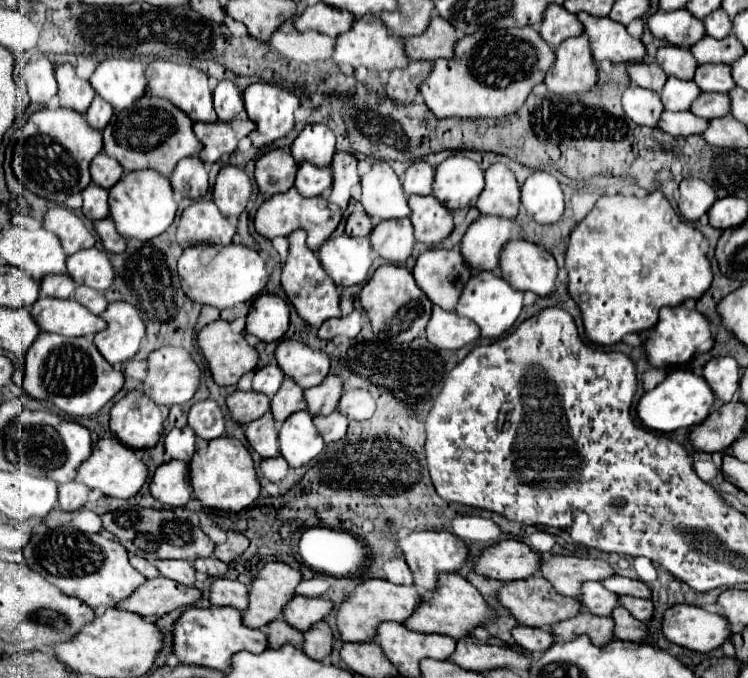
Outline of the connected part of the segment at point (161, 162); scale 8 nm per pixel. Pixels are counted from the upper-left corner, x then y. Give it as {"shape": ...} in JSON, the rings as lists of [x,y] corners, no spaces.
{"shape":[[[144,93],[130,109],[114,111],[104,133],[104,153],[114,157],[124,171],[156,169],[164,177],[170,177],[176,163],[184,157],[200,153],[202,143],[192,131],[192,121],[182,109],[166,99]]]}

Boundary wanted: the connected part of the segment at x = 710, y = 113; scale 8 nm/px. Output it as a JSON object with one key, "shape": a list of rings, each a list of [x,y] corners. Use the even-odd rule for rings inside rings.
{"shape":[[[700,93],[692,103],[690,111],[702,119],[728,115],[728,95],[726,93]]]}

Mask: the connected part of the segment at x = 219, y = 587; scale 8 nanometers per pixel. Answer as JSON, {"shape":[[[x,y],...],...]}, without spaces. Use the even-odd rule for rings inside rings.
{"shape":[[[214,579],[210,585],[210,603],[228,605],[238,611],[244,611],[248,607],[248,587],[240,581]]]}

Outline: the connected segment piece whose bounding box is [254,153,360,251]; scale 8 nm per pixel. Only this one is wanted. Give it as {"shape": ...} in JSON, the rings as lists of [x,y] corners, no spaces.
{"shape":[[[336,153],[332,167],[334,167],[334,183],[332,189],[324,195],[318,197],[302,197],[296,187],[292,187],[286,193],[278,193],[274,197],[270,197],[268,201],[264,201],[256,213],[254,225],[256,231],[268,239],[274,239],[278,235],[290,235],[292,231],[300,229],[300,227],[308,227],[308,247],[312,251],[316,251],[324,241],[328,241],[328,237],[334,233],[334,229],[338,227],[348,201],[352,197],[352,187],[360,185],[360,175],[358,175],[358,159],[352,153]]]}

